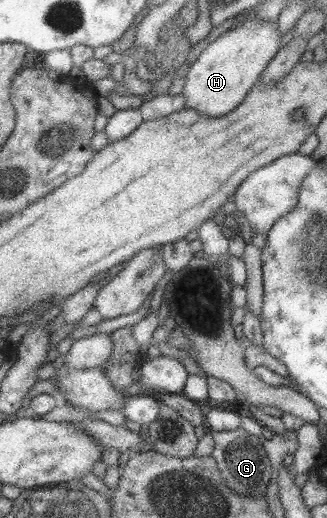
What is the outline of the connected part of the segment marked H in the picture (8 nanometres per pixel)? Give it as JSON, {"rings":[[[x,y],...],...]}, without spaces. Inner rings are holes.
{"rings":[[[260,18],[246,20],[222,33],[215,41],[209,43],[196,61],[191,64],[182,93],[185,97],[184,109],[194,108],[197,112],[203,113],[204,116],[210,117],[220,117],[236,109],[244,101],[248,92],[257,84],[272,58],[276,53],[279,53],[282,36],[277,19],[269,22]]]}

